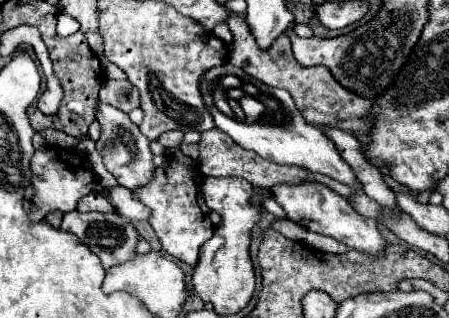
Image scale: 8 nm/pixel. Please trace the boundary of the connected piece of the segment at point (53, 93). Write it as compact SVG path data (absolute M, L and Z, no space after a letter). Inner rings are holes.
M47 63L47 87L45 91L39 95L37 99L37 107L43 111L43 113L53 113L57 111L59 103L61 103L61 83L57 83L57 79L53 77L53 71L51 71L51 63Z

